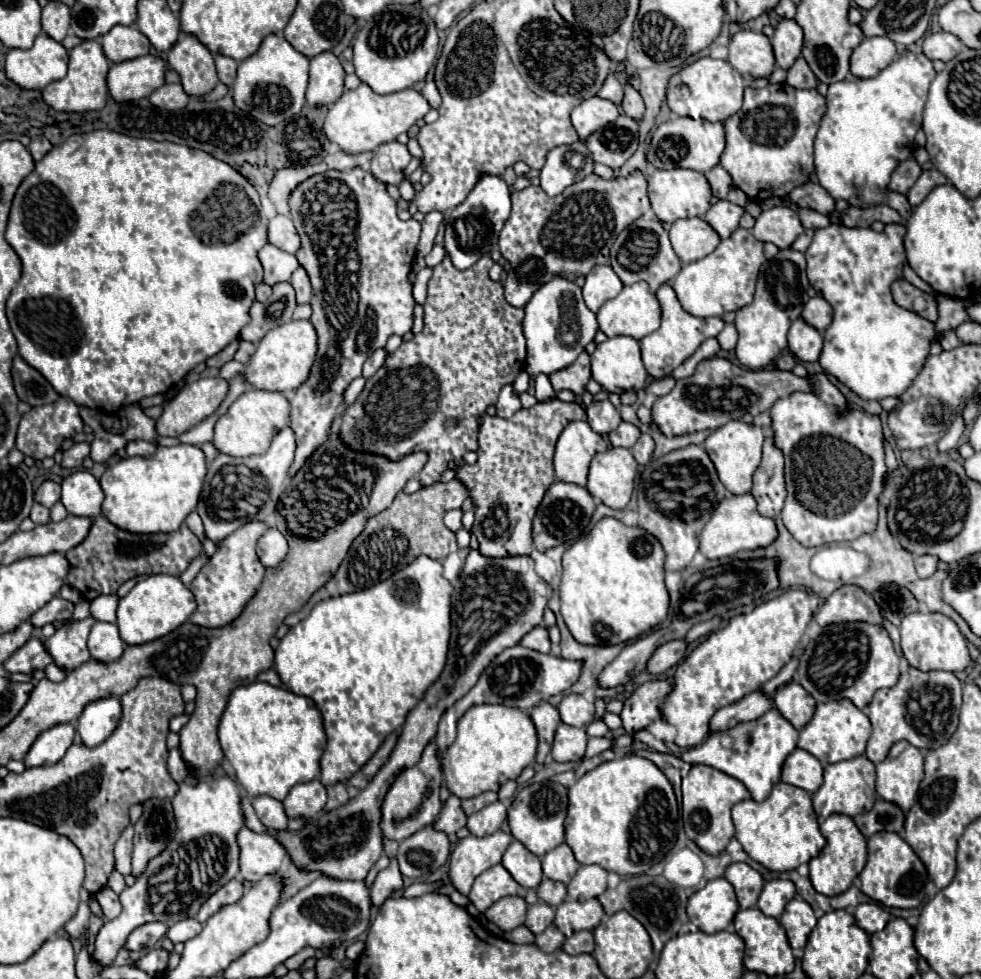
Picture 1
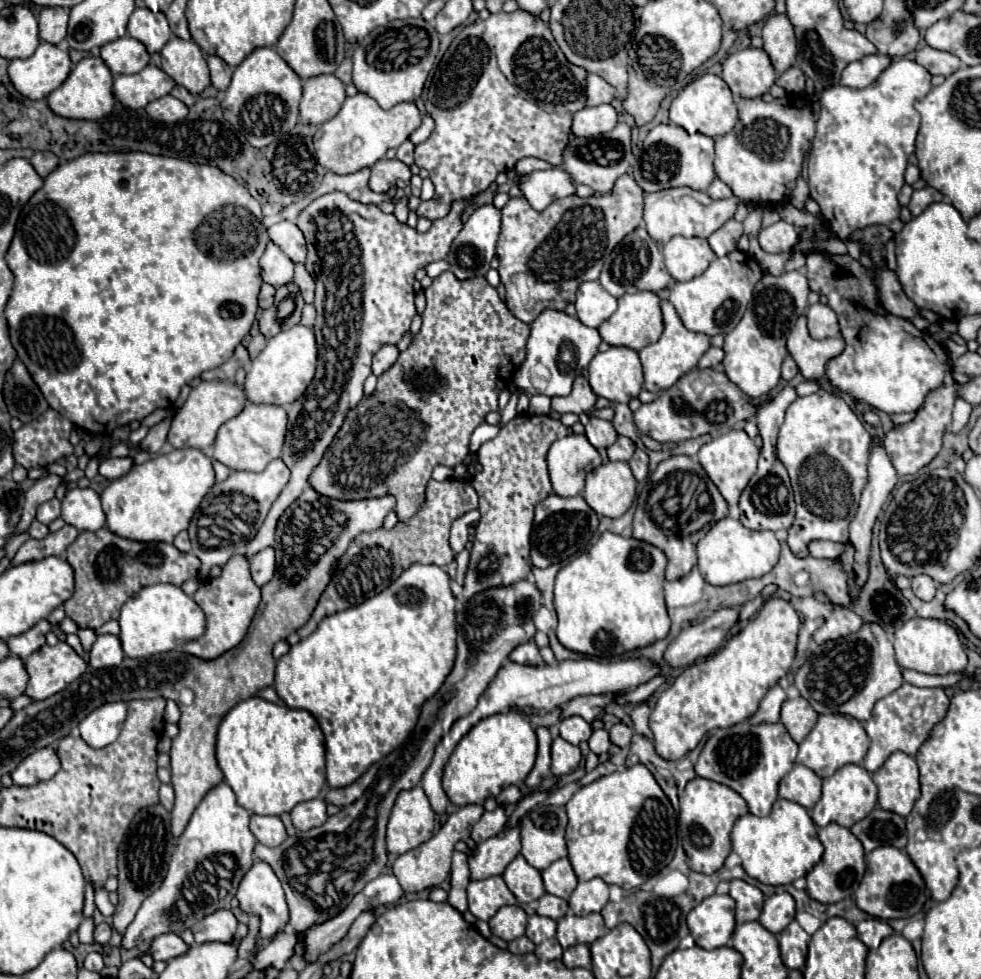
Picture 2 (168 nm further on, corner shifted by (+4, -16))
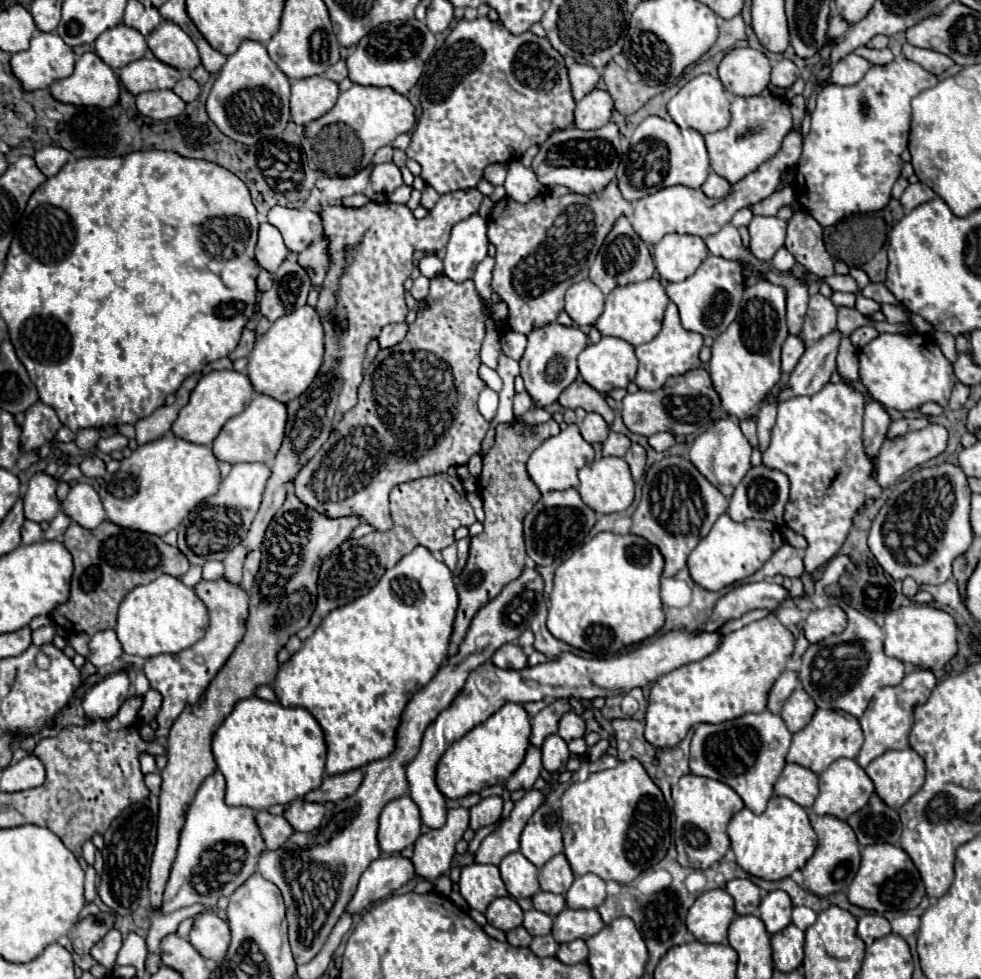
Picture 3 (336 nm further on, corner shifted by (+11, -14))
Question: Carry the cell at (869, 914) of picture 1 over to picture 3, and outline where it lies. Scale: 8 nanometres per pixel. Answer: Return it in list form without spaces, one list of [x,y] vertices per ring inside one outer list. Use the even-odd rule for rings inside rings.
[[[867,914],[867,916],[859,918],[859,928],[857,928],[857,932],[859,932],[861,940],[869,946],[873,940],[891,934],[891,924],[889,924],[887,918],[881,916],[881,914]]]

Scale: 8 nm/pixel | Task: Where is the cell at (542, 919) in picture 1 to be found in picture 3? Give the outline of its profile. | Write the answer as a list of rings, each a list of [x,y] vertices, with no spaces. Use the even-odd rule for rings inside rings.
[[[529,910],[525,912],[525,920],[523,920],[523,926],[527,928],[527,932],[531,936],[541,936],[541,934],[549,934],[551,932],[551,916],[547,916],[545,912],[539,912],[539,910]]]

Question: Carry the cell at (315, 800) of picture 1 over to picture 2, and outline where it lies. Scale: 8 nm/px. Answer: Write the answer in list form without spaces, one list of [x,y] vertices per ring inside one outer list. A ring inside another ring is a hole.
[[[320,798],[296,804],[290,812],[292,824],[298,830],[310,830],[316,826],[322,826],[326,822],[326,802]]]

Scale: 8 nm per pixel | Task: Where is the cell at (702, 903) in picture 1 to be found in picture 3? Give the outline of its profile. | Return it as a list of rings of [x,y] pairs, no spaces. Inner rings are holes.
[[[723,888],[707,890],[691,906],[687,928],[699,942],[725,942],[727,928],[735,916],[735,902]]]

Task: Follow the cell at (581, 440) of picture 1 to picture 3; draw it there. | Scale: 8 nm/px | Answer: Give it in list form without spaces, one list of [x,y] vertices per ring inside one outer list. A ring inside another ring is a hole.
[[[569,424],[565,430],[561,430],[557,436],[547,438],[541,446],[537,446],[533,450],[533,454],[529,456],[527,462],[527,474],[529,478],[535,482],[535,486],[541,492],[551,492],[551,490],[567,490],[567,488],[575,488],[579,484],[577,478],[577,470],[585,464],[589,464],[595,456],[595,450],[591,448],[589,442],[583,440],[583,436],[579,434],[579,426],[577,424]]]

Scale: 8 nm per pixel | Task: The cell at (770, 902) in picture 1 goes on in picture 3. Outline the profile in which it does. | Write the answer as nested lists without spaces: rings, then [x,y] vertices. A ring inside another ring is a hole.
[[[783,890],[769,892],[759,906],[759,918],[765,922],[769,934],[787,928],[791,924],[791,912],[793,912],[791,898]]]

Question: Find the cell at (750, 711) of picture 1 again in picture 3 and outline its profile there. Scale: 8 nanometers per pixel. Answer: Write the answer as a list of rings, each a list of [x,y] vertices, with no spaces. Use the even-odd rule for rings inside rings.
[[[785,670],[777,682],[773,684],[771,692],[769,692],[769,704],[767,704],[767,710],[773,712],[773,714],[779,714],[785,700],[791,696],[791,692],[799,686],[799,674],[797,672],[791,672],[791,670]]]

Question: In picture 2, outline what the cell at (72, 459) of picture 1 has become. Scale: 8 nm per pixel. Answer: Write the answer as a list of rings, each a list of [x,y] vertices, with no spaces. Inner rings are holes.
[[[48,474],[40,480],[34,482],[34,486],[26,492],[26,504],[24,504],[24,514],[22,514],[22,520],[16,528],[16,532],[22,532],[22,530],[28,530],[34,514],[36,514],[36,508],[48,500],[54,498],[56,494],[56,488],[58,484],[64,480],[64,476],[58,476],[58,474]]]

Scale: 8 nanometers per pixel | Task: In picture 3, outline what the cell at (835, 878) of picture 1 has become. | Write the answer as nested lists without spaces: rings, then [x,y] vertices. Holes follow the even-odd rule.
[[[817,816],[817,820],[813,822],[815,834],[819,838],[817,850],[811,856],[811,860],[805,864],[805,868],[801,870],[805,876],[805,888],[811,890],[817,896],[829,896],[833,892],[841,892],[845,890],[853,876],[859,870],[859,842],[855,838],[855,832],[851,830],[851,826],[845,820],[839,820],[835,816]]]

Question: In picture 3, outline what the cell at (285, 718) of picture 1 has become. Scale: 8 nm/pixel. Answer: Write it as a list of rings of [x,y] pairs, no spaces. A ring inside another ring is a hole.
[[[257,696],[235,704],[213,736],[213,754],[227,780],[225,802],[267,810],[273,804],[293,802],[323,782],[327,746],[319,722],[305,708],[285,708]]]

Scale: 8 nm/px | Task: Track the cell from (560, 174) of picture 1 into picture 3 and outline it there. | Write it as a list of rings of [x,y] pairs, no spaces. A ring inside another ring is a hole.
[[[519,160],[509,164],[507,180],[503,186],[507,190],[507,196],[517,202],[529,202],[531,198],[543,192],[543,184],[535,178],[533,170],[525,168]]]

